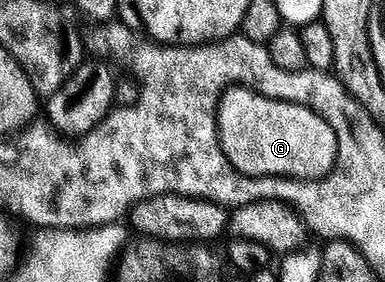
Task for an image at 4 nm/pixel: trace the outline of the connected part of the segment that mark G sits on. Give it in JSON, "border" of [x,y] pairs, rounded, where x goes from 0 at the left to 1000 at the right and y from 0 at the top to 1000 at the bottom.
{"border":[[[605,305],[574,344],[564,429],[579,543],[613,603],[644,628],[831,642],[875,578],[875,472],[792,372],[743,365],[642,305]]]}

